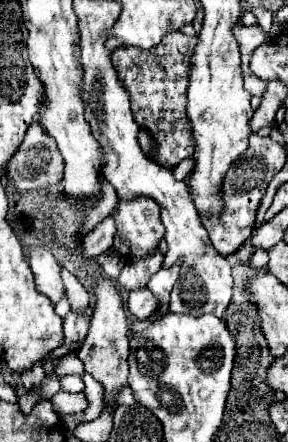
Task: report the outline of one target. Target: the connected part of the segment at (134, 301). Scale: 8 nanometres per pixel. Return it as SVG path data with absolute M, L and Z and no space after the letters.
M141 288L141 290L129 292L127 304L129 304L129 312L137 320L147 320L147 318L151 318L159 310L159 300L157 300L157 296L149 288Z

